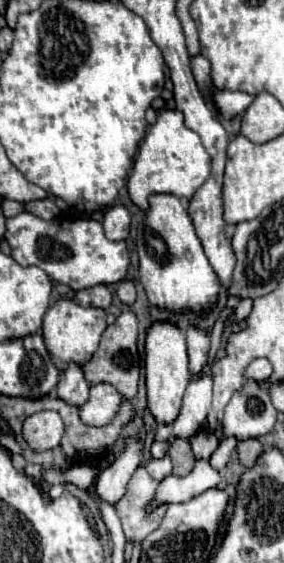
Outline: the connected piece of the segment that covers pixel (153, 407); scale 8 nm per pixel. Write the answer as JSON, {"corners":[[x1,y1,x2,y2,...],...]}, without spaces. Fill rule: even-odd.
{"corners":[[153,322,145,338,145,378,147,378,147,402,149,410,159,424,173,422,181,408,183,392,189,384,189,360,185,334,179,326,169,322]]}

